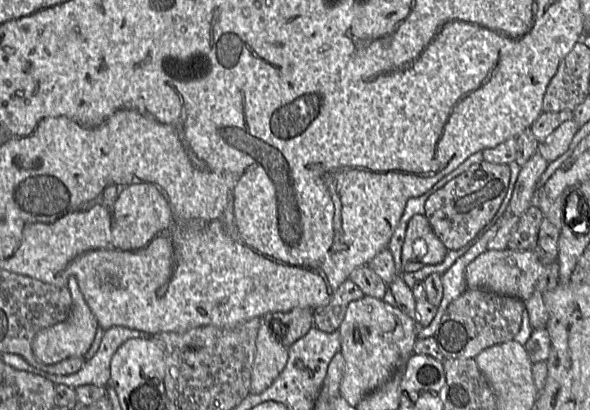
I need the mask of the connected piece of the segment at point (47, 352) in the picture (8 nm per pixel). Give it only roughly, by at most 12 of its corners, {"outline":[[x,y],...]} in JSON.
{"outline":[[74,277],[68,318],[40,330],[35,357],[84,357],[99,326]]}

